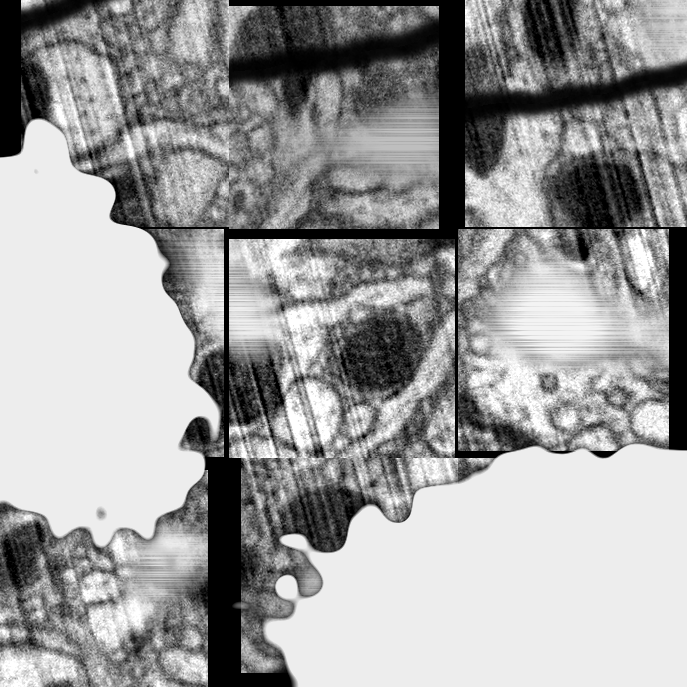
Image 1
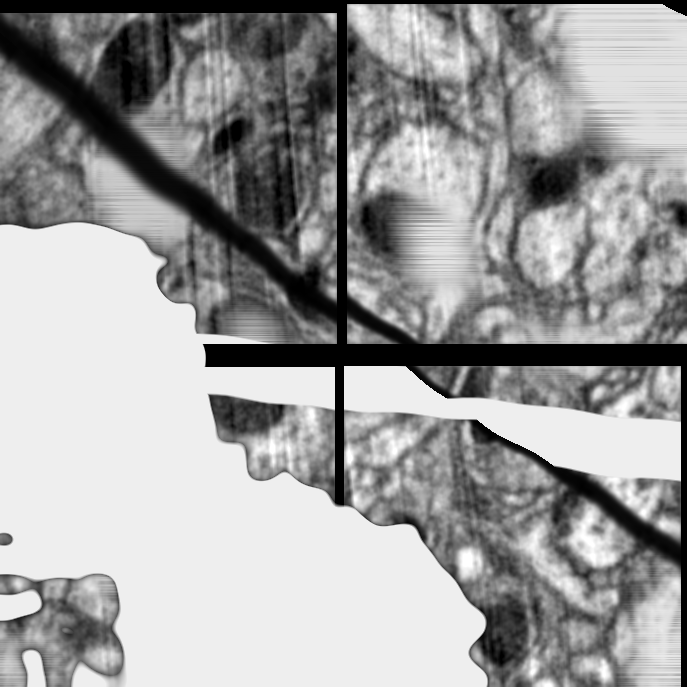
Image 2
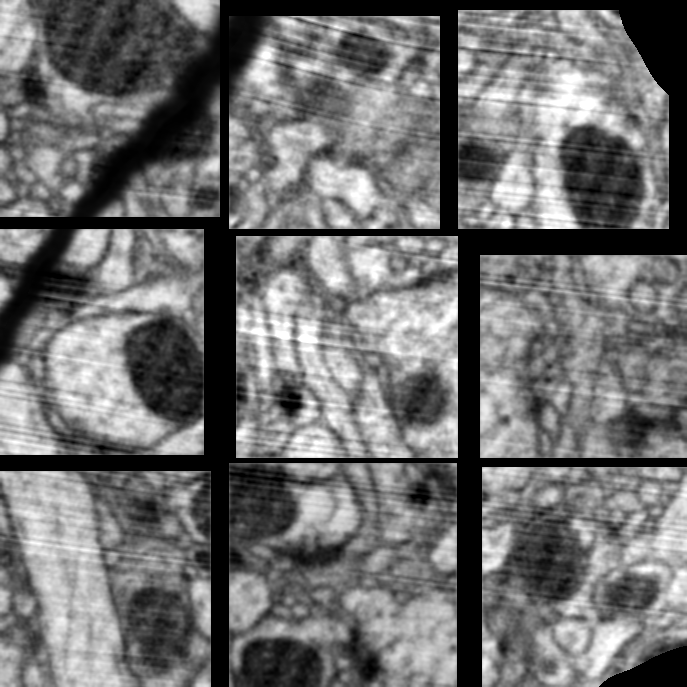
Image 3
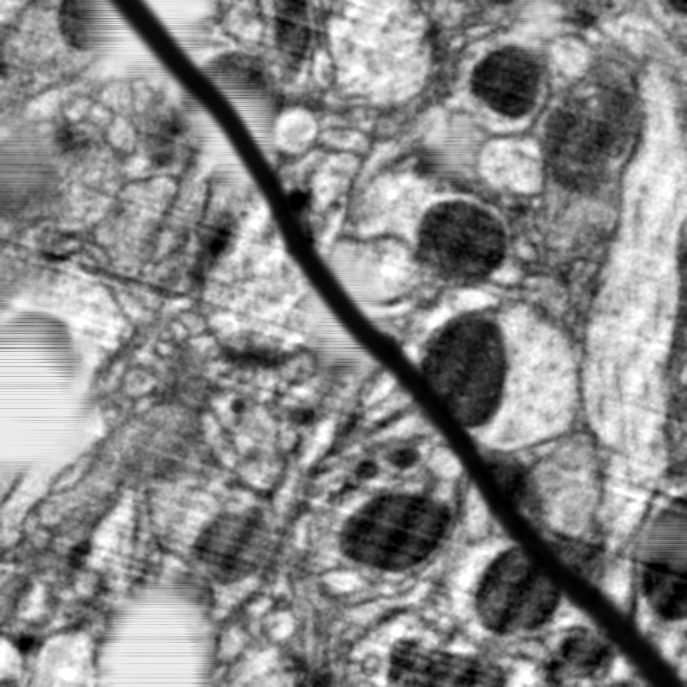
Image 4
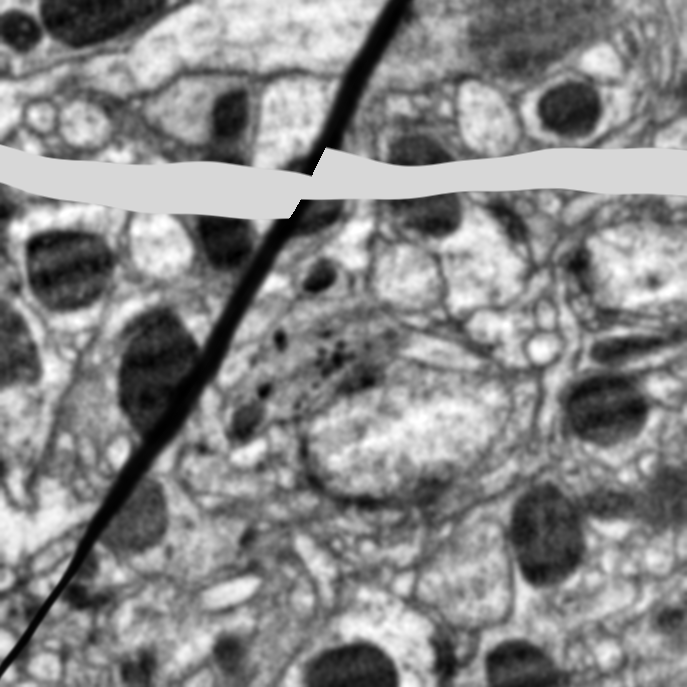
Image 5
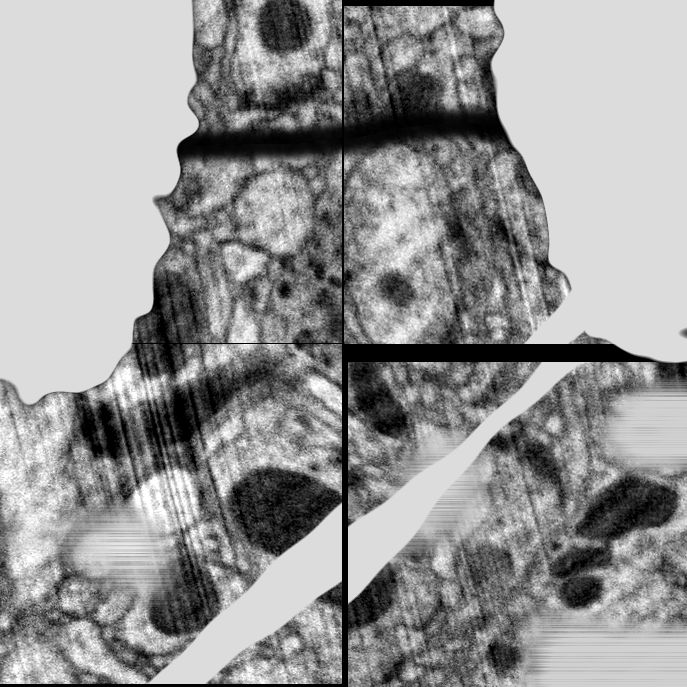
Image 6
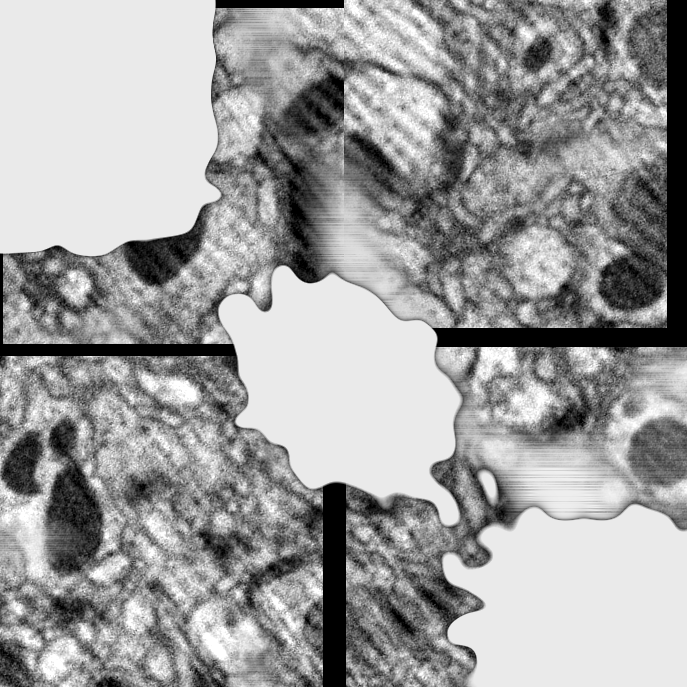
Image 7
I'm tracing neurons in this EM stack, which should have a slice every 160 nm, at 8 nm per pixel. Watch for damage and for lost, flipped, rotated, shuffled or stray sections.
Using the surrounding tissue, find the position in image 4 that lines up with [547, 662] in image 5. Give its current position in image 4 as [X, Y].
[54, 158]

